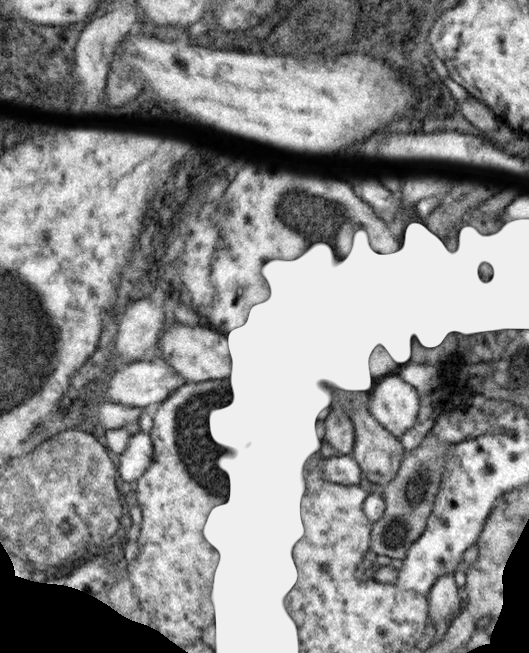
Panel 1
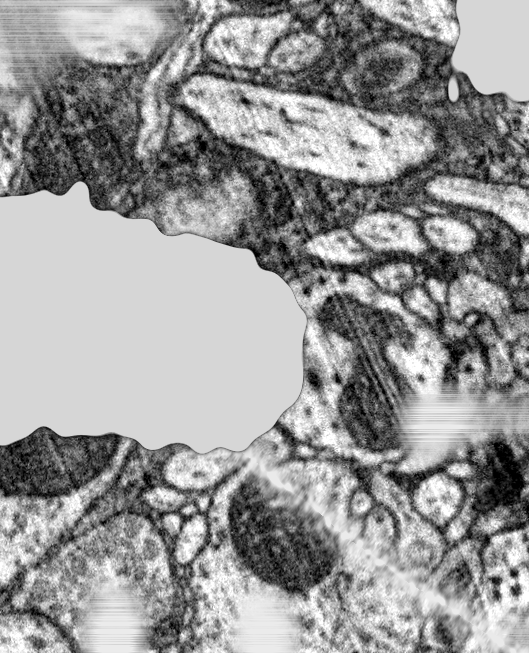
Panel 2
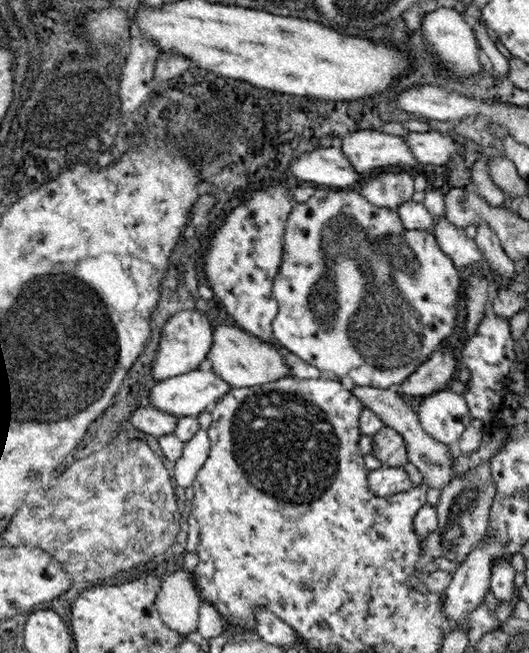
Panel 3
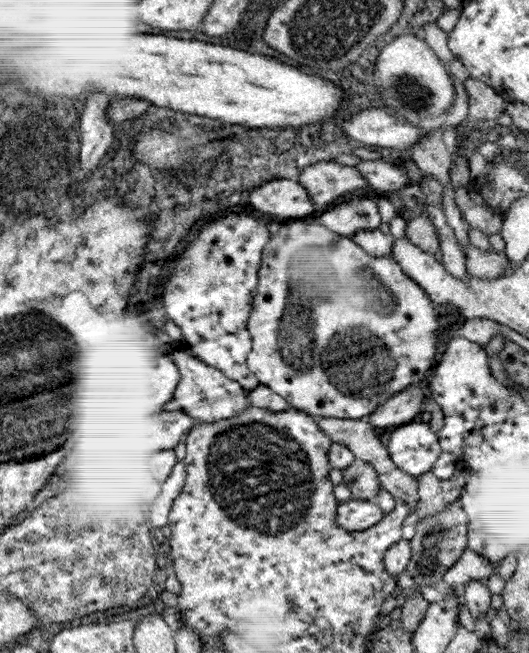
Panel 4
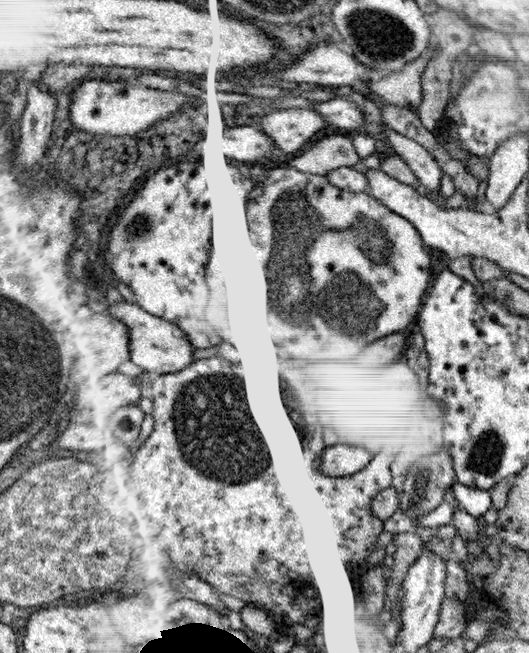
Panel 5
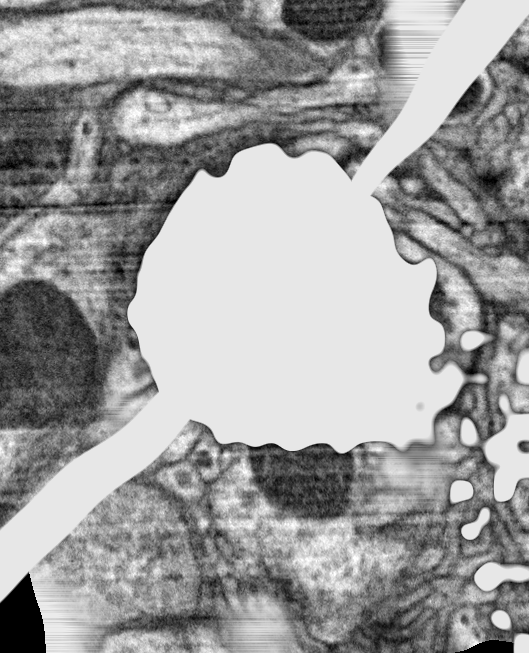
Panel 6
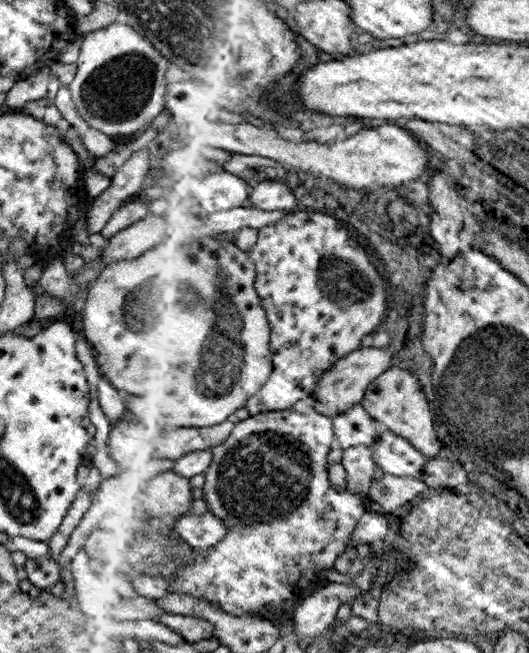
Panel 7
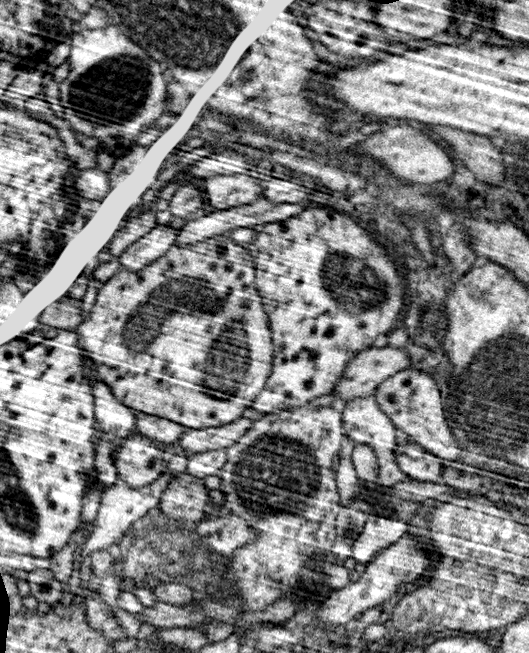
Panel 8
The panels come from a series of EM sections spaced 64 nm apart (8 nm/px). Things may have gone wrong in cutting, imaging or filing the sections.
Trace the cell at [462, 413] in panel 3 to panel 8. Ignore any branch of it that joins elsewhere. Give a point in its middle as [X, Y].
[138, 461]

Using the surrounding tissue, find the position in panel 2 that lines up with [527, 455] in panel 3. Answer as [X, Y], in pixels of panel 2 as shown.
[515, 541]

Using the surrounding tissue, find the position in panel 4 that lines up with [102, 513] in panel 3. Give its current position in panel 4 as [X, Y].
[78, 552]

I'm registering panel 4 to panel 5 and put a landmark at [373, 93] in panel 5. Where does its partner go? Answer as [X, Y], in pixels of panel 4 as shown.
[400, 153]

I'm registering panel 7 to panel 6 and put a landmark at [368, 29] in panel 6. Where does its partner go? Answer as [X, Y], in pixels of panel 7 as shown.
[163, 56]

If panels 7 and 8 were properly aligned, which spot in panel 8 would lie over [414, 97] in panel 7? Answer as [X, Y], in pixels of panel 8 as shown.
[426, 99]

